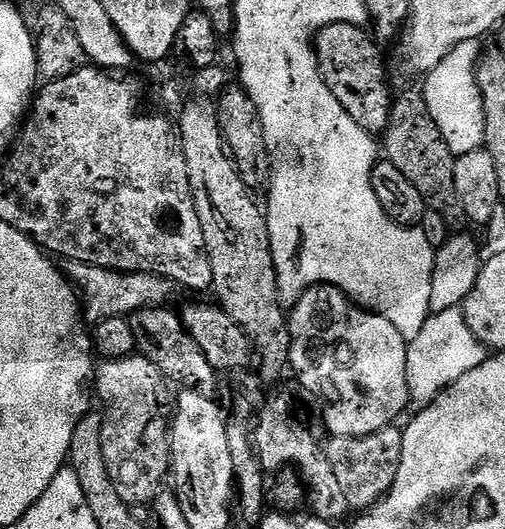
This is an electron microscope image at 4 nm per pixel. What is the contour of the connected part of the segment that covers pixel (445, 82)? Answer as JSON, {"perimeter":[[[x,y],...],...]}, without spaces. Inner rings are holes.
{"perimeter":[[[463,42],[434,68],[431,74],[423,79],[422,93],[434,124],[438,124],[438,132],[442,132],[442,140],[454,155],[474,152],[484,146],[486,132],[486,116],[482,104],[482,92],[478,88],[476,68],[482,57],[481,43]]]}

